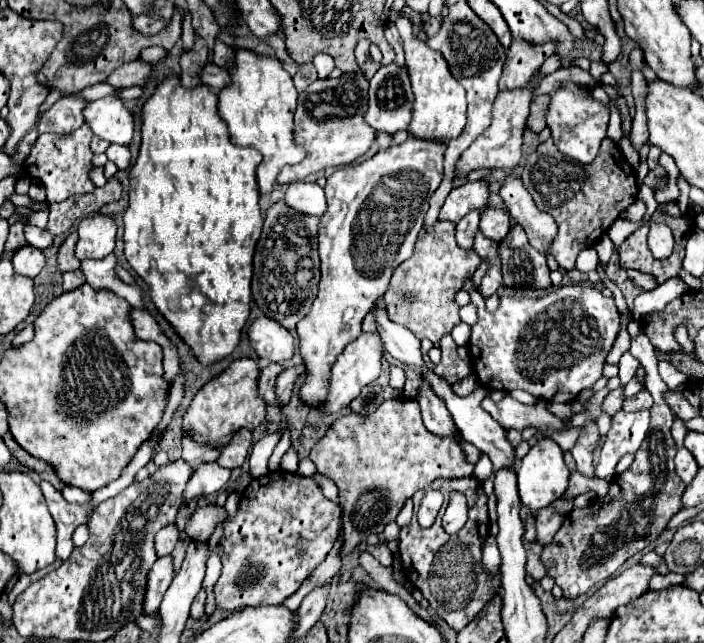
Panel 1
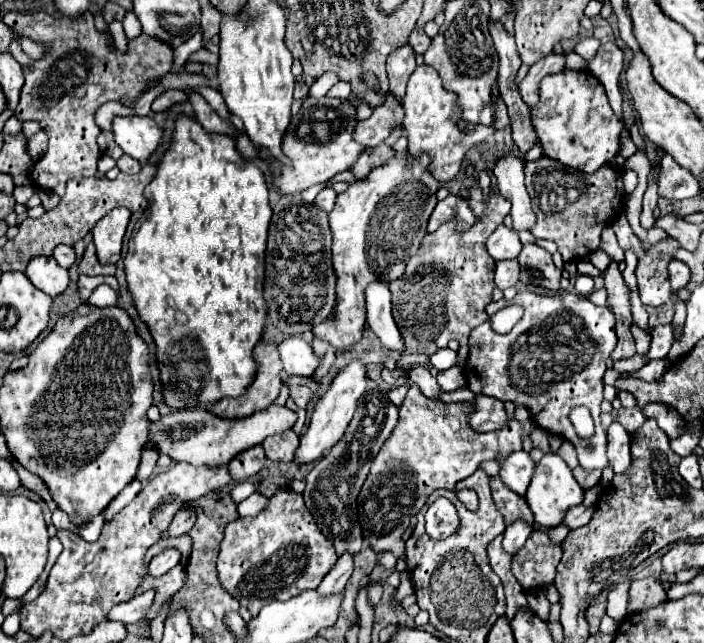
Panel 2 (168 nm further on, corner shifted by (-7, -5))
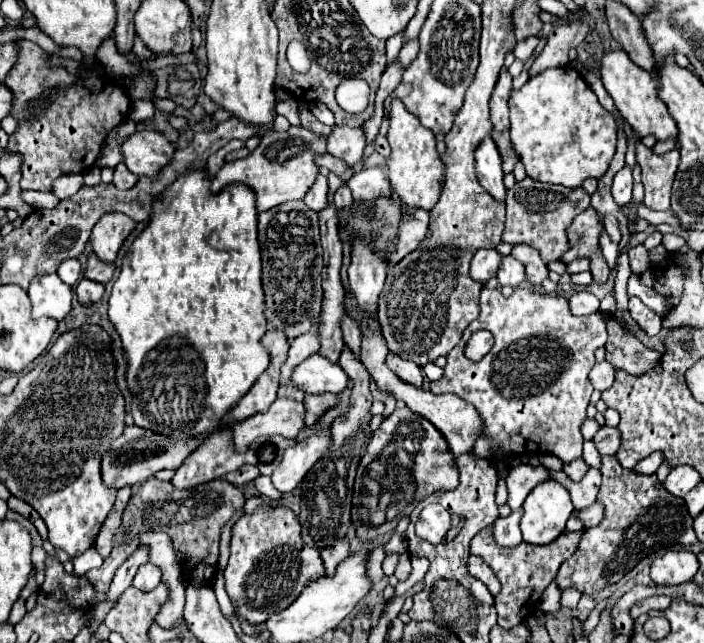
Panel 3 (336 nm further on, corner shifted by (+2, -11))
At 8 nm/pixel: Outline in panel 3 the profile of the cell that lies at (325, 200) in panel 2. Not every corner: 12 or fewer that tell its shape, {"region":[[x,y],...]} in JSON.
{"region":[[320,175],[304,203],[318,213],[328,205],[328,179]]}

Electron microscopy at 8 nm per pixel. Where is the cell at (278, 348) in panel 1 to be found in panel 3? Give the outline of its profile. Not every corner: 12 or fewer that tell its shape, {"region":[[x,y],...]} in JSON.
{"region":[[314,353],[294,367],[304,393],[340,393],[348,383],[338,363]]}

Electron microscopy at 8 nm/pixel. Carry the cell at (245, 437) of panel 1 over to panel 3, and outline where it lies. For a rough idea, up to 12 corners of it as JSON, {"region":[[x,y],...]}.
{"region":[[242,465],[226,473],[224,479],[232,485],[254,481],[260,475],[258,467]]}

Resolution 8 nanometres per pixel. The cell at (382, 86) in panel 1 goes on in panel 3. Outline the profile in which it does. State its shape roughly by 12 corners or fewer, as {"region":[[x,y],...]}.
{"region":[[334,127],[328,153],[350,167],[366,149],[362,127]]}

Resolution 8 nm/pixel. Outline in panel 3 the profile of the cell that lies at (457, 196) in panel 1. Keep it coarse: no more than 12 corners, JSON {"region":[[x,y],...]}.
{"region":[[414,211],[402,221],[394,259],[398,263],[426,239],[430,211]]}

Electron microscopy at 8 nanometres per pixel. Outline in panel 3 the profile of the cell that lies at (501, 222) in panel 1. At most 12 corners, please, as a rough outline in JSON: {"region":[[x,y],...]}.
{"region":[[478,249],[470,263],[472,279],[496,277],[504,257],[496,249]]}

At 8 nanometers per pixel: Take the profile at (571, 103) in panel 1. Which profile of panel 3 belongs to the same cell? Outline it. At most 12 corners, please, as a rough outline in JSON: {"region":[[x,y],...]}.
{"region":[[570,65],[510,95],[526,175],[602,177],[618,127]]}

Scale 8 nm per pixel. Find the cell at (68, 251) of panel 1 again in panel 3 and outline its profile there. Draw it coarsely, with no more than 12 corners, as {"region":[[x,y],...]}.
{"region":[[88,255],[86,279],[106,285],[114,275],[114,263],[102,263]]}

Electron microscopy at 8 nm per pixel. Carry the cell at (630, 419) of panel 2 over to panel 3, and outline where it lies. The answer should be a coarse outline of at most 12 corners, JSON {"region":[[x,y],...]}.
{"region":[[602,425],[594,443],[602,455],[614,455],[622,441],[618,427]]}

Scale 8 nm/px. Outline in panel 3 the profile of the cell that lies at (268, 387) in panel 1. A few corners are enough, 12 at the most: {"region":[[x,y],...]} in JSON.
{"region":[[334,393],[304,395],[304,417],[308,425],[332,405]]}

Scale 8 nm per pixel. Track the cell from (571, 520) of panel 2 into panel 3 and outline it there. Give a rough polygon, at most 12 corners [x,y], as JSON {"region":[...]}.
{"region":[[592,503],[576,515],[584,527],[602,521],[602,505]]}

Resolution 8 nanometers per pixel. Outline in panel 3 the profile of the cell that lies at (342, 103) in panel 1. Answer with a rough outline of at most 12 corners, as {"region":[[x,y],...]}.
{"region":[[302,125],[262,135],[212,179],[254,189],[258,211],[304,199],[328,153]]}

